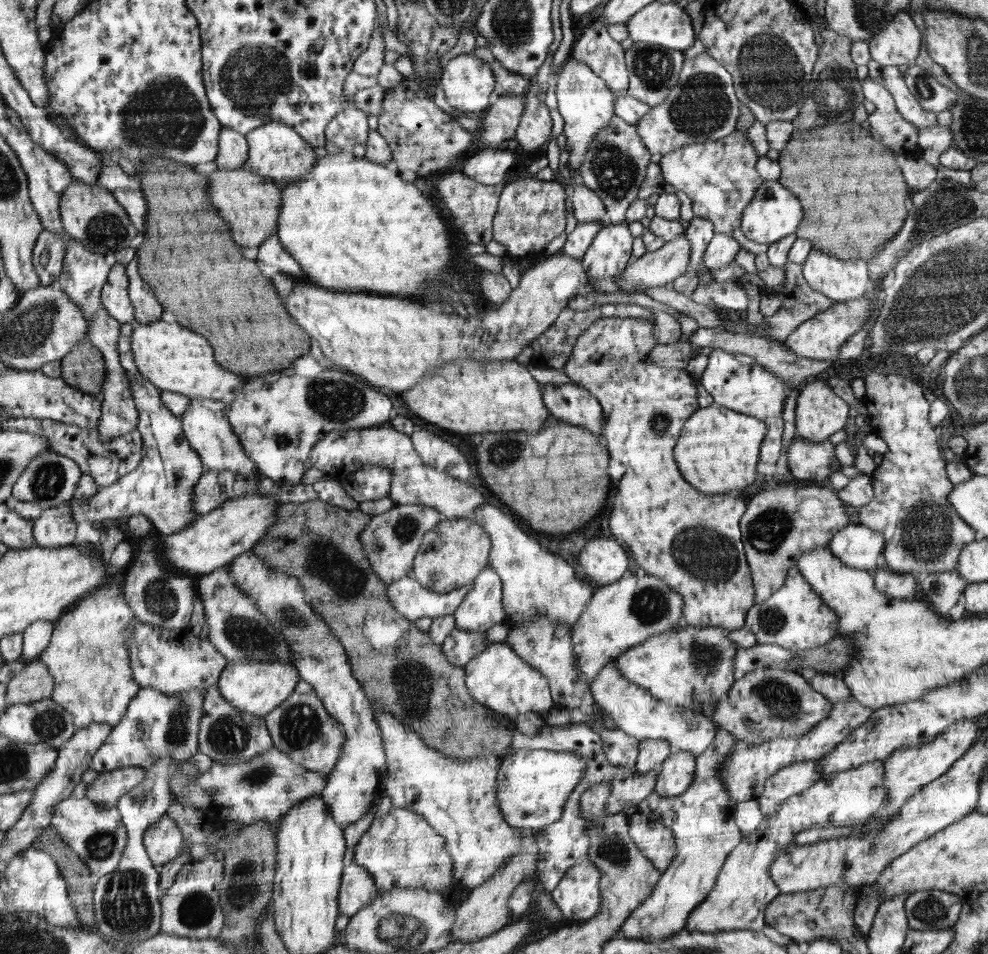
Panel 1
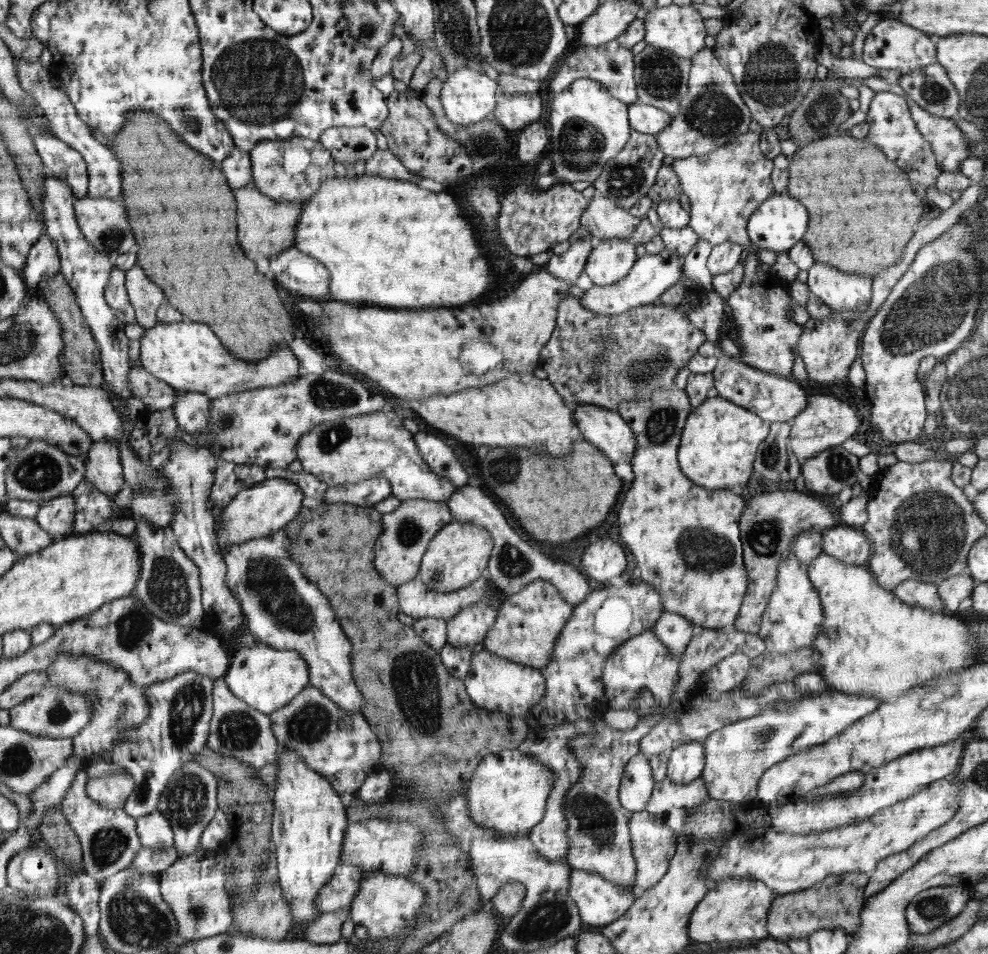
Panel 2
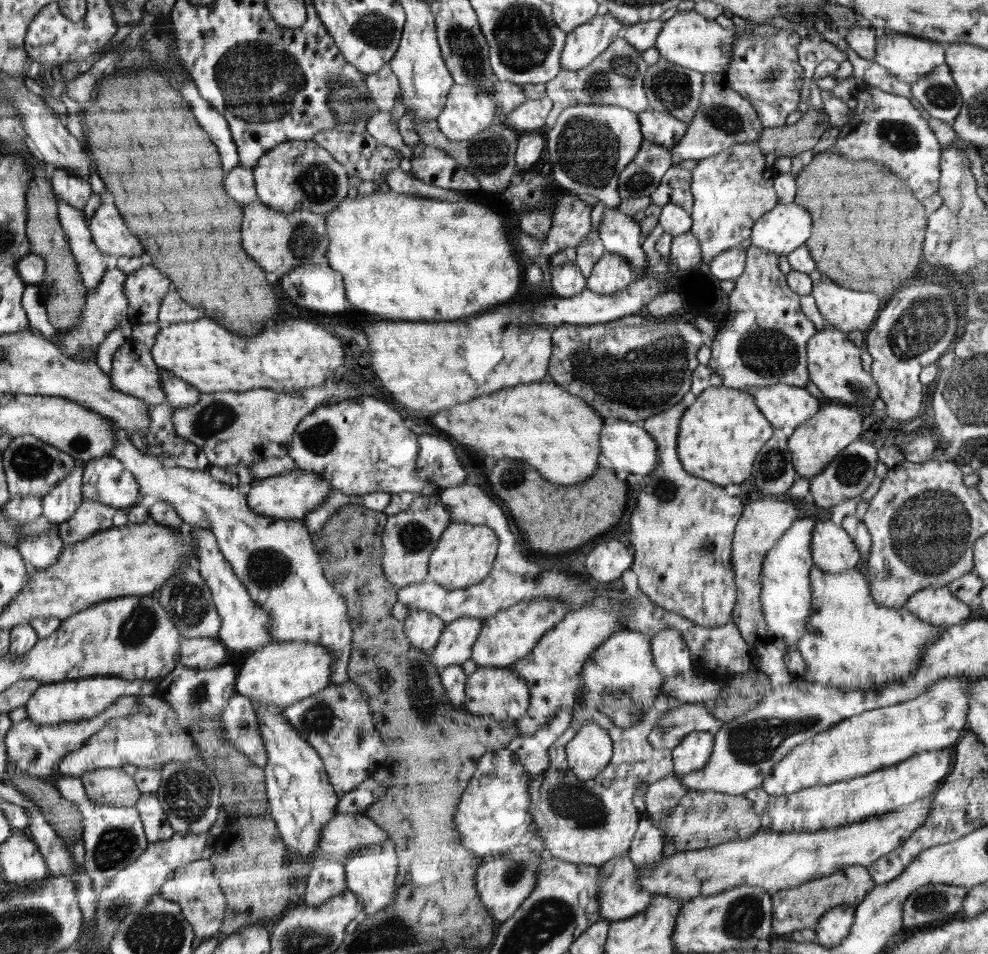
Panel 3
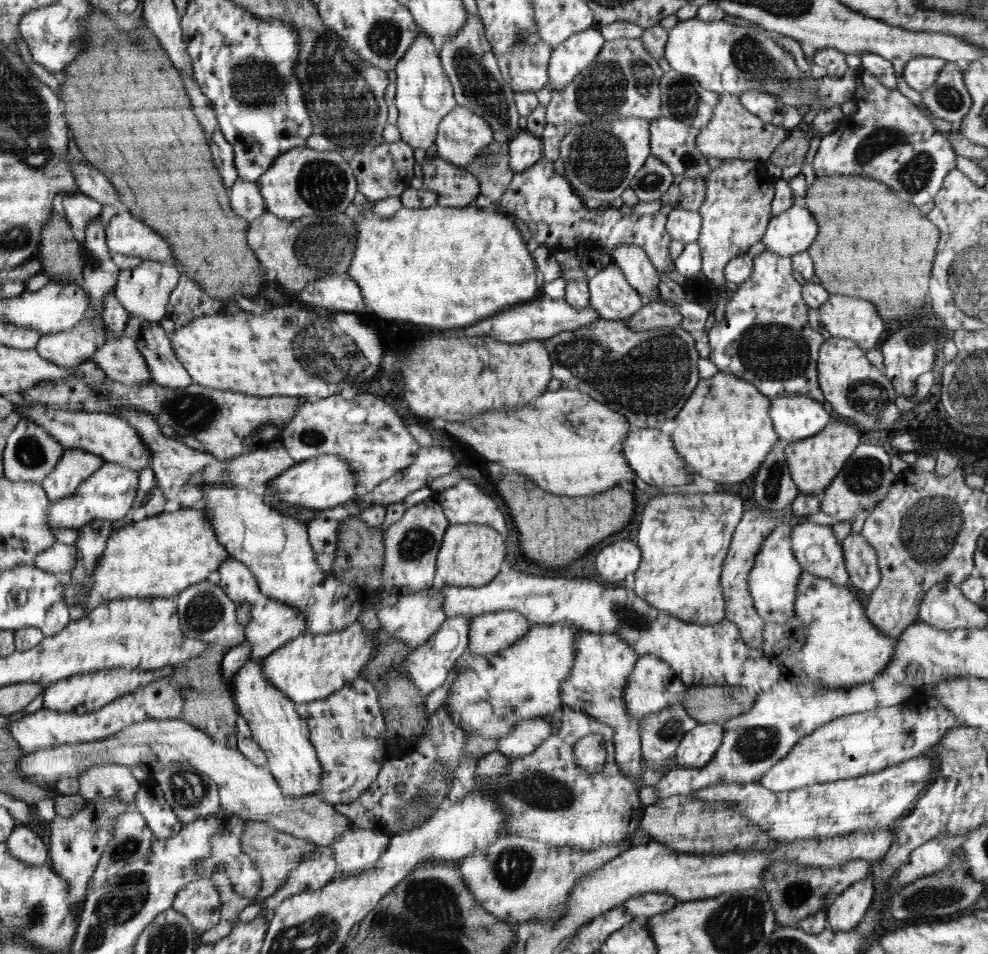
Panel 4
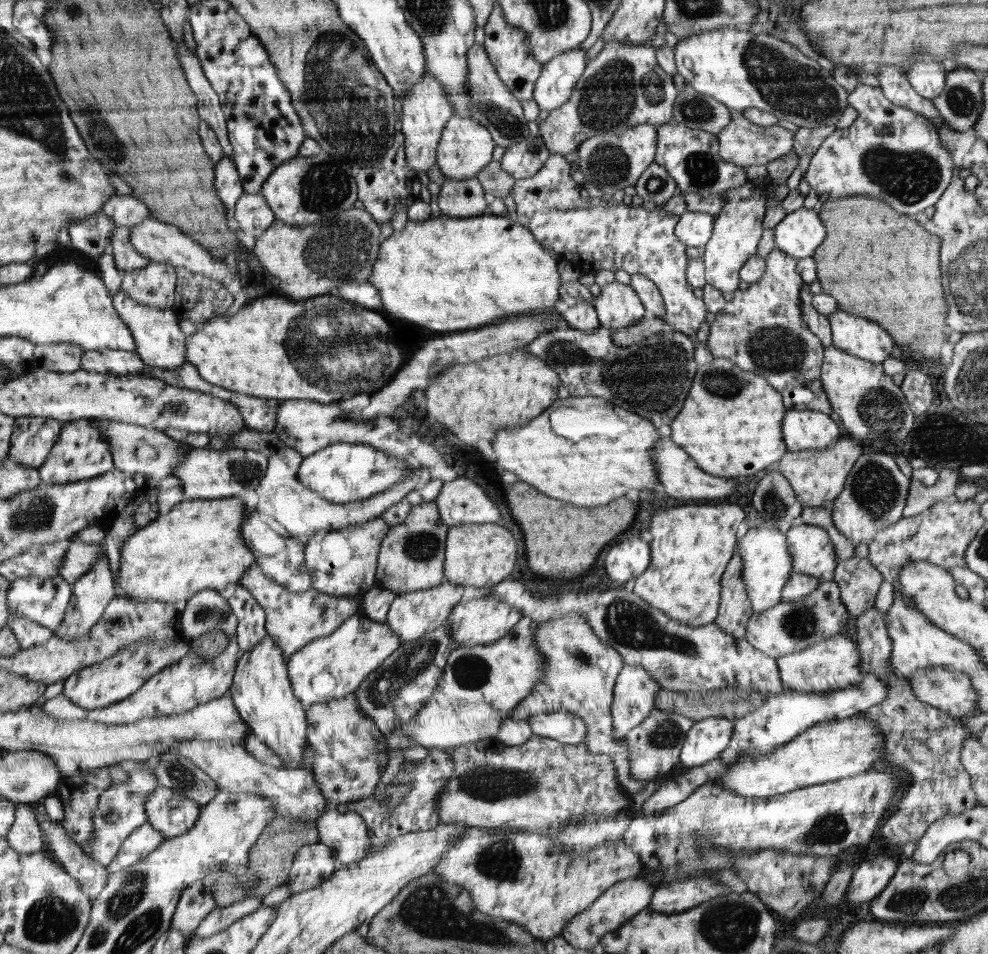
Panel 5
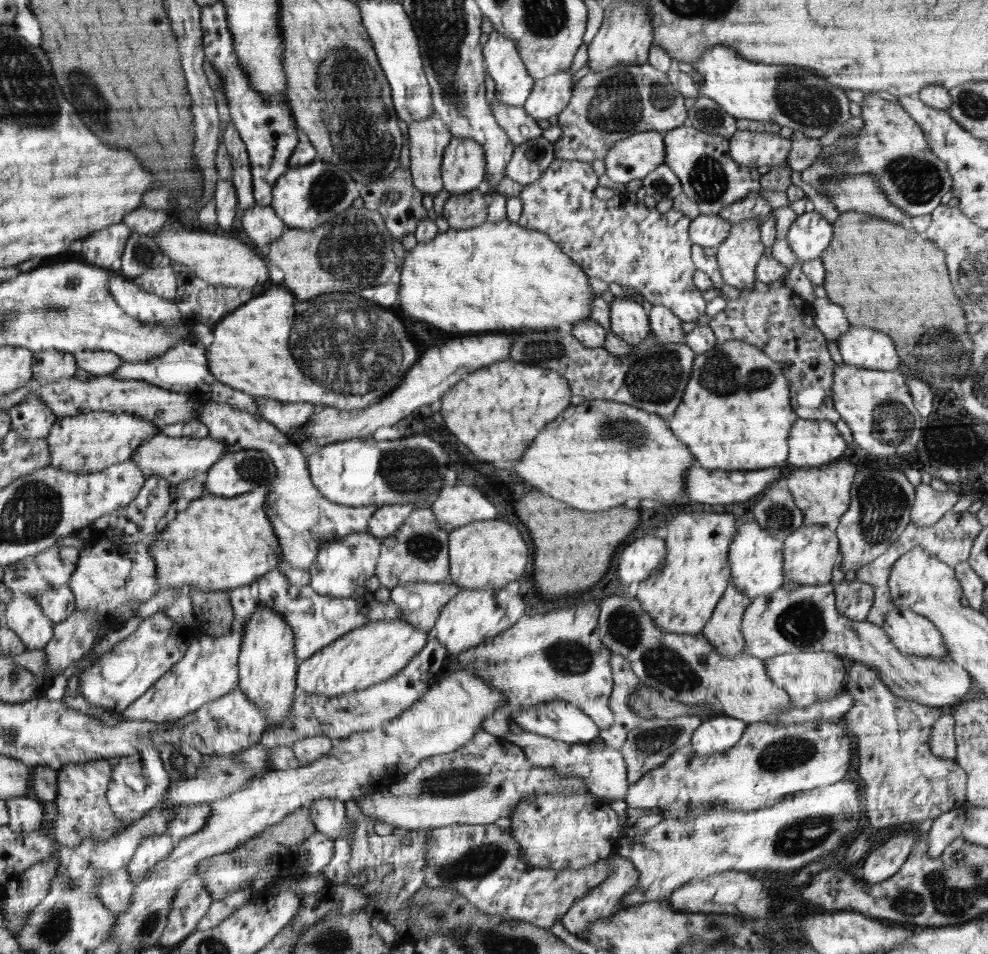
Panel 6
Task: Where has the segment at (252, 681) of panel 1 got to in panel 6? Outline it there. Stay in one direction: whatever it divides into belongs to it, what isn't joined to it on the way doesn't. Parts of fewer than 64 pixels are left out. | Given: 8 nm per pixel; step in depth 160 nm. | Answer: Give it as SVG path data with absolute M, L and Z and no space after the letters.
M398 620L376 621L353 628L300 663L296 686L308 695L338 697L387 681L424 648L431 633Z

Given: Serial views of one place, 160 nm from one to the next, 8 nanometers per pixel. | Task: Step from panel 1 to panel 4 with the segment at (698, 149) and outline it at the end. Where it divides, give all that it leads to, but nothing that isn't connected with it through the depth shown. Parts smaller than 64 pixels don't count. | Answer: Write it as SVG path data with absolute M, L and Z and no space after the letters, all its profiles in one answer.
M722 159L722 165L709 172L707 179L704 180L705 199L697 211L702 218L697 240L701 248L701 270L704 273L701 280L708 278L716 286L726 288L722 285L726 281L722 273L726 263L732 260L732 257L746 253L753 244L761 240L772 218L771 204L775 195L775 183L766 184L769 177L763 164L758 160Z

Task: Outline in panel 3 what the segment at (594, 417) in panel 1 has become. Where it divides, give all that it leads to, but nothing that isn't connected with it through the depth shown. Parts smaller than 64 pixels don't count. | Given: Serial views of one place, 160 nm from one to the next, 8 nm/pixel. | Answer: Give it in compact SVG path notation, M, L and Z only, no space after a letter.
M624 420L604 421L600 450L614 470L626 470L644 479L657 467L658 445L641 425Z

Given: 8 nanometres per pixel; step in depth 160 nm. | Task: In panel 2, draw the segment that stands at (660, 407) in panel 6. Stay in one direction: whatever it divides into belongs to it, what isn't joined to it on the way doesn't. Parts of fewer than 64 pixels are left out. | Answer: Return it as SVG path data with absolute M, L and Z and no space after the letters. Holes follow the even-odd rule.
M570 295L562 300L557 308L556 326L550 340L540 351L538 367L546 370L547 379L569 407L578 403L590 403L618 412L617 406L622 401L649 399L655 388L677 388L681 384L677 372L682 365L688 364L690 357L698 352L698 348L706 340L704 332L692 325L676 307L655 303L615 315L589 315L587 308L580 302L580 297ZM590 374L598 377L590 381Z

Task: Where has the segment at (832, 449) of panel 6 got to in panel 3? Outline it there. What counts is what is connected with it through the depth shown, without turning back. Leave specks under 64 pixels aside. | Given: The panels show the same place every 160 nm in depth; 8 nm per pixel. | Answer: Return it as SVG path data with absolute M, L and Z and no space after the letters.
M773 384L765 387L748 387L745 390L753 396L756 406L770 422L773 428L780 428L788 437L800 428L806 420L818 414L820 399L811 395L806 388L800 388L789 384Z

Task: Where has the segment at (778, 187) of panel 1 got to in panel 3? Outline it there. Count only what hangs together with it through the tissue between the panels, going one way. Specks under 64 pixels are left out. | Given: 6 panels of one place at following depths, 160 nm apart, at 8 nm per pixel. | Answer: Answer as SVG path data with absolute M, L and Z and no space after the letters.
M780 204L754 223L751 244L778 255L790 254L811 235L812 218L798 204Z

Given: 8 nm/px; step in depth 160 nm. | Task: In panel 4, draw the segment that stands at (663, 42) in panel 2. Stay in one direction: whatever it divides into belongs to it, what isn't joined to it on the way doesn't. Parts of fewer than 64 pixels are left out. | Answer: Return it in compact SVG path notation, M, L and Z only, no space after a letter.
M692 18L690 20L678 20L676 25L667 31L667 41L665 44L664 57L673 70L686 76L690 76L702 85L702 88L710 92L720 94L737 94L748 89L768 91L774 96L780 97L785 105L798 110L801 104L808 104L811 110L826 110L835 104L842 104L853 98L857 82L856 71L849 68L844 76L832 77L828 75L819 80L814 80L812 72L803 74L794 62L794 56L784 47L776 45L771 38L767 37L767 32L756 31L752 26L740 26L727 23L726 21L704 22Z

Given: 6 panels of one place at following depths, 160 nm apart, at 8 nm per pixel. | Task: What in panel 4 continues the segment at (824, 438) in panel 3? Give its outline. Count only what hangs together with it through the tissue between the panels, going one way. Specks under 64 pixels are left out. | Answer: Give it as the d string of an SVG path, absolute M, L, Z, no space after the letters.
M835 417L816 436L784 445L789 473L799 493L824 498L824 490L841 472L844 463L848 462L848 458L852 456L852 452L860 446L860 436L861 431L857 426L846 422L842 418Z

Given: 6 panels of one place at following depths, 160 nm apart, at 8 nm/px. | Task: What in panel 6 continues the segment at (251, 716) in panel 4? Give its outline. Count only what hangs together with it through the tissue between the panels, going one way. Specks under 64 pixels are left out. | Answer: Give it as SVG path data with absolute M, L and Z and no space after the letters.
M257 603L250 620L244 623L242 650L239 654L239 690L256 705L263 708L270 729L289 718L294 702L296 668L295 635L279 612Z

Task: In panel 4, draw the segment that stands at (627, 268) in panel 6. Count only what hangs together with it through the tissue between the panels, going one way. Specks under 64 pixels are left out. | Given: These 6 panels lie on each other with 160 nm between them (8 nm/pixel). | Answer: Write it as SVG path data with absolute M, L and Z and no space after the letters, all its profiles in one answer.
M542 157L534 166L523 170L522 172L515 173L511 183L508 185L506 192L501 196L501 204L505 206L507 215L509 217L515 216L517 219L523 220L526 226L530 229L532 238L532 246L540 245L553 250L567 251L574 249L576 252L583 254L583 258L589 256L585 254L590 246L594 243L600 243L602 246L608 248L612 256L613 250L619 245L636 245L642 247L644 252L650 257L652 264L657 268L660 276L660 293L662 300L667 302L675 302L676 308L680 306L679 313L683 316L680 326L693 335L698 335L706 332L711 321L711 311L705 309L698 302L694 301L689 296L689 289L683 285L674 282L669 276L669 272L675 269L674 260L670 259L668 253L668 244L672 240L670 233L666 230L665 224L667 217L660 212L655 214L646 214L644 216L635 216L631 214L626 216L621 214L620 208L610 207L609 210L589 210L585 205L585 199L576 192L572 185L564 178L564 175L556 173L554 170L554 161Z

